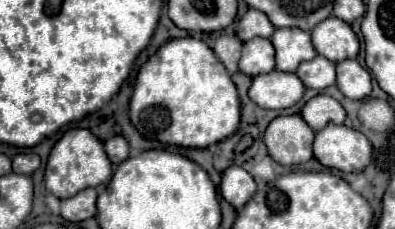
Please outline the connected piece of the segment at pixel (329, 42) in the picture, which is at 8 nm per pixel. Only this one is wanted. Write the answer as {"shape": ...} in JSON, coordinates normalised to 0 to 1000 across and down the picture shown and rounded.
{"shape":[[[830,74],[790,127],[790,188],[805,240],[856,275],[871,258],[901,258],[911,188],[881,100],[856,74]]]}

